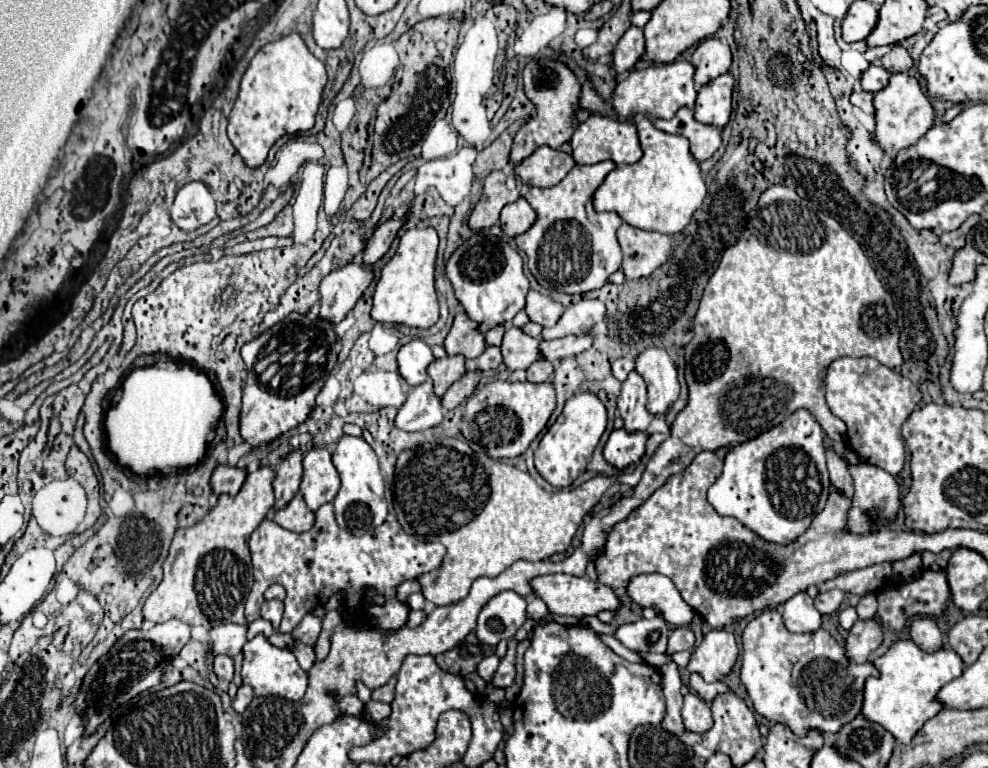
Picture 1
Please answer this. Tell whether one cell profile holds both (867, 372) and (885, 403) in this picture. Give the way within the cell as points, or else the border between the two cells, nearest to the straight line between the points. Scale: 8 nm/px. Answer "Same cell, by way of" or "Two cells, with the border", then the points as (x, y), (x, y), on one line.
Same cell, by way of (873, 389)

